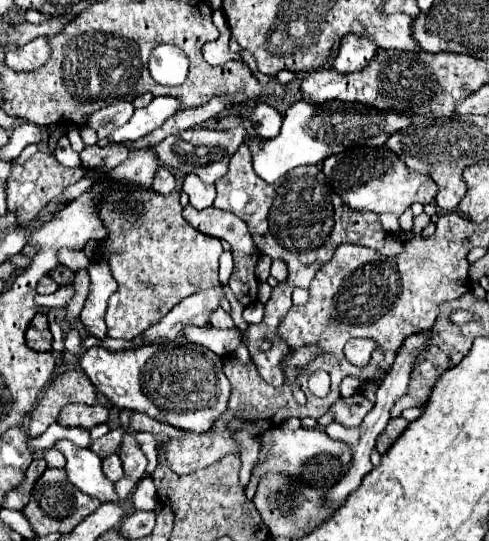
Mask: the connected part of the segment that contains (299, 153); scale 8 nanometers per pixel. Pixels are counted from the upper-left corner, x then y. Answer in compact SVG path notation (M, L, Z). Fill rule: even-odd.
M298 101L286 111L282 131L278 137L274 137L272 141L264 139L250 141L250 149L254 155L254 171L266 183L274 183L282 175L300 165L316 165L330 155L350 149L352 145L382 147L392 133L412 125L410 117L400 117L400 115L402 113L386 113L360 103L332 101L324 105L312 105L306 101Z

